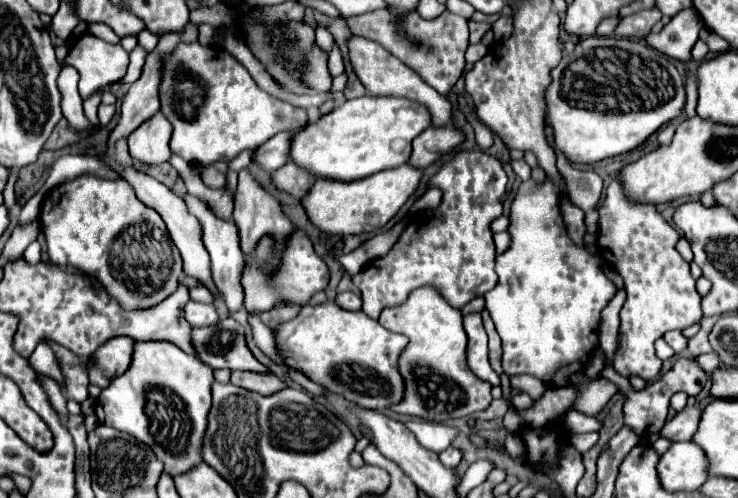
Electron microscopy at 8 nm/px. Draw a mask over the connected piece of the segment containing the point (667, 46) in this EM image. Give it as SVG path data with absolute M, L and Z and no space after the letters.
M684 9L678 15L672 17L668 25L660 33L650 33L646 35L646 41L650 47L658 49L660 53L688 61L690 59L690 49L694 47L700 29L704 27L700 13L696 9Z

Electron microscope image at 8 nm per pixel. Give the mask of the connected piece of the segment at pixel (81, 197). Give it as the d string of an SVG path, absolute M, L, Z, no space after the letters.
M80 175L54 187L40 213L42 233L46 235L48 255L54 265L72 265L96 277L112 297L116 297L124 309L144 309L160 303L164 297L172 295L178 287L178 277L182 275L182 259L176 245L170 241L162 217L148 205L144 205L134 189L124 179L102 179L96 175Z

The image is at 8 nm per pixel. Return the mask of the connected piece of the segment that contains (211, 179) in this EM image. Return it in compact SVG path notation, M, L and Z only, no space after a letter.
M214 167L202 171L202 183L210 189L226 189L226 175Z

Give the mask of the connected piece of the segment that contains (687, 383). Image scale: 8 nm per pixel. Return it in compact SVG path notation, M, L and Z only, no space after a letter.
M678 359L668 373L664 373L656 383L648 385L642 391L630 391L624 403L624 423L632 425L640 437L650 437L658 433L668 417L668 401L676 391L684 391L688 395L698 395L698 363L696 359Z

